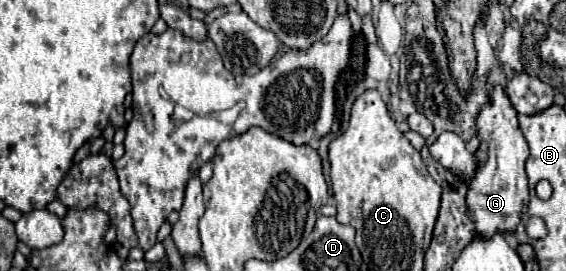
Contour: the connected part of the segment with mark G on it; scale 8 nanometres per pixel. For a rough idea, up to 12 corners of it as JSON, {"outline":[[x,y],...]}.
{"outline":[[501,86],[479,112],[475,232],[511,234],[529,204],[529,148]]}

